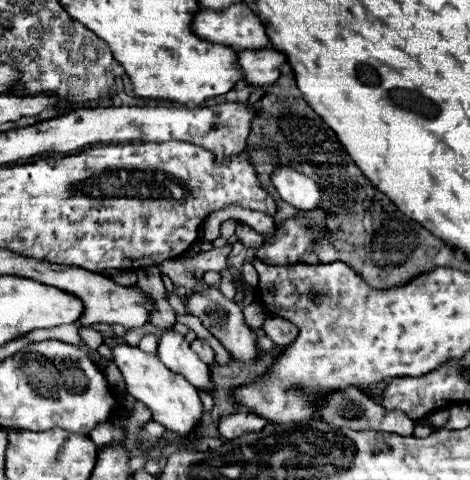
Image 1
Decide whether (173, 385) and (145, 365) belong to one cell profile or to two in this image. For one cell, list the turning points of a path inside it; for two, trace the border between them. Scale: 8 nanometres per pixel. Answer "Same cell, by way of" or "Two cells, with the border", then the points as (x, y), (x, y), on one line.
Same cell, by way of (160, 376)

